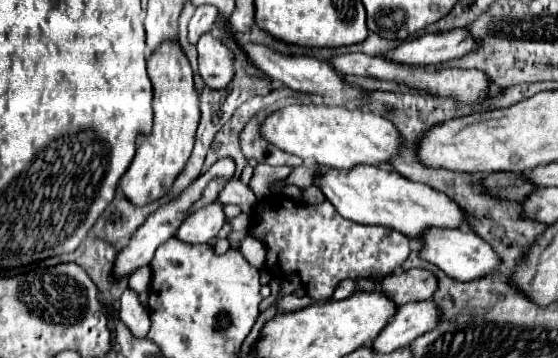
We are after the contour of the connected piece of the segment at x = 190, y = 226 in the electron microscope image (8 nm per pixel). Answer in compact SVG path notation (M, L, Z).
M216 201L188 215L188 219L180 225L176 237L182 243L190 243L190 245L210 243L222 229L222 225L224 225L224 211L222 205Z

